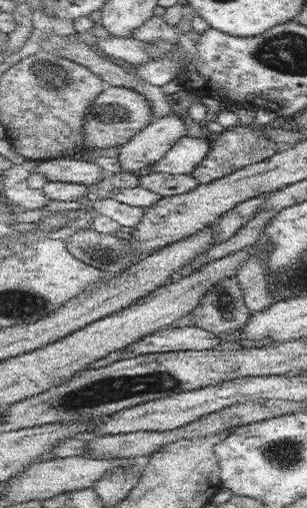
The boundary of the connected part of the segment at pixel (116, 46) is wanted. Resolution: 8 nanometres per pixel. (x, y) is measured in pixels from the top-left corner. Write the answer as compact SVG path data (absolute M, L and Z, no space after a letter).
M110 36L107 40L97 39L99 49L105 54L131 64L149 63L154 60L150 52L150 43L133 38Z

